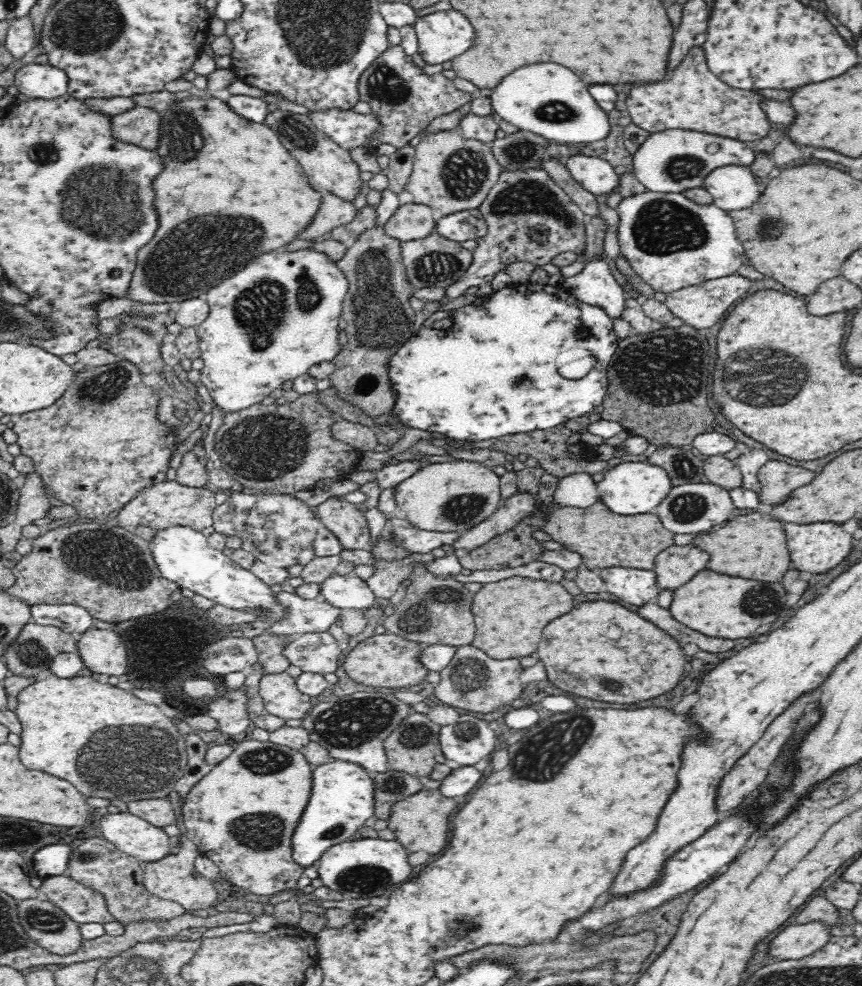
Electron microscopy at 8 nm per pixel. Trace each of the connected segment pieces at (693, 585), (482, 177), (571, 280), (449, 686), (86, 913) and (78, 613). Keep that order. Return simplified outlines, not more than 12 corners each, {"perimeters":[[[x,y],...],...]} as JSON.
{"perimeters":[[[710,569],[676,588],[670,614],[706,636],[754,636],[786,604],[780,584]],[[458,128],[415,147],[407,199],[478,209],[503,171]],[[606,255],[560,285],[576,299],[598,305],[614,320],[625,293]],[[459,646],[433,693],[486,714],[522,692],[520,661]],[[66,875],[48,876],[40,898],[80,924],[116,921],[104,895]],[[35,604],[34,623],[76,637],[95,624],[73,604]]]}

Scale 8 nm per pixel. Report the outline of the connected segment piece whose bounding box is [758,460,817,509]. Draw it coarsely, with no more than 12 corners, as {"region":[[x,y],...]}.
{"region":[[769,460],[758,473],[763,508],[814,480],[816,472]]}

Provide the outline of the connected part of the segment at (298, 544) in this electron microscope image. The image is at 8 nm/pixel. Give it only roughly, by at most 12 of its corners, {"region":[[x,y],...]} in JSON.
{"region":[[235,492],[219,534],[271,567],[306,564],[322,527],[293,495]]}

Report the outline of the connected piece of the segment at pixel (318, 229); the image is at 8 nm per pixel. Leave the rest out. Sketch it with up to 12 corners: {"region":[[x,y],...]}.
{"region":[[322,193],[314,222],[298,239],[316,242],[356,218],[352,203]]}

